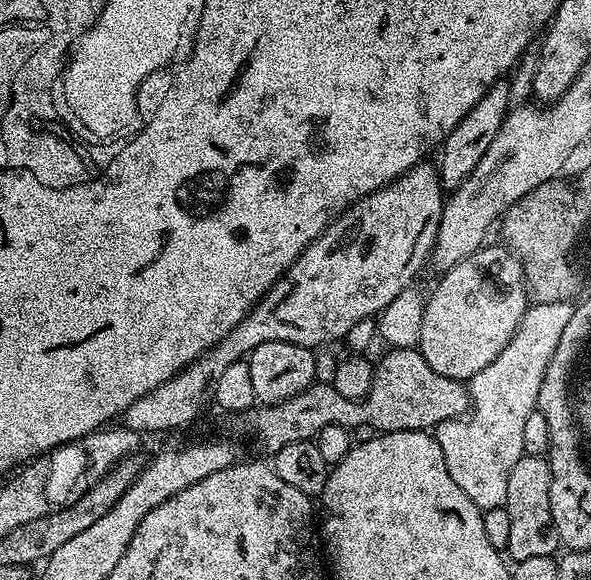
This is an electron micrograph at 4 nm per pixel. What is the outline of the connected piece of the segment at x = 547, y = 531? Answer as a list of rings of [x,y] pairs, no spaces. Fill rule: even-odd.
[[[525,454],[507,476],[507,516],[511,516],[511,536],[505,550],[514,563],[532,560],[534,556],[553,556],[558,553],[559,539],[551,516],[551,468],[548,457]]]

